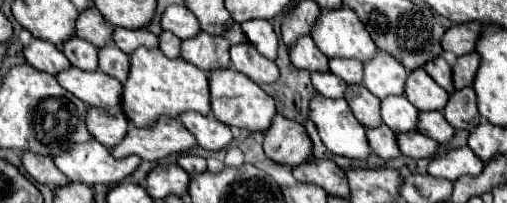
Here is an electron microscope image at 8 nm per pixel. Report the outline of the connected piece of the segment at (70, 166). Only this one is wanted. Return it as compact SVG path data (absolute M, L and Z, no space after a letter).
M89 139L87 143L73 143L71 151L63 151L63 155L57 155L53 163L69 181L79 181L89 187L97 183L111 187L131 175L141 159L137 155L115 159L107 147Z

